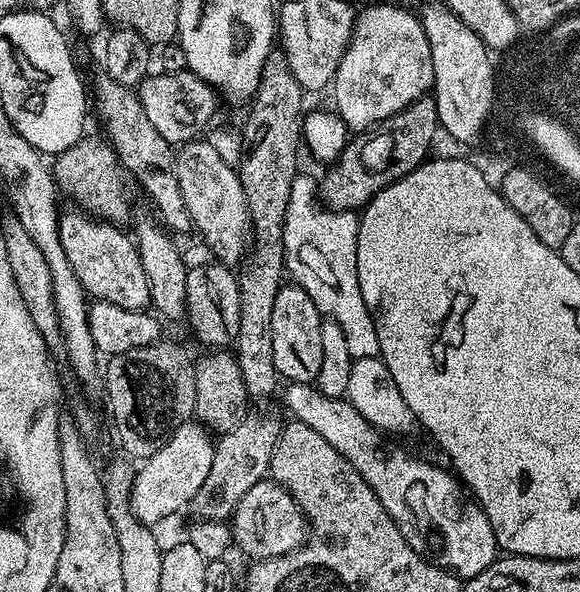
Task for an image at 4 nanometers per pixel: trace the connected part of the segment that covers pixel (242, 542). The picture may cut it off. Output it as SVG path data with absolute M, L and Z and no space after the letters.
M263 479L256 483L256 487L248 487L248 495L244 495L244 499L240 499L240 503L236 503L234 516L229 518L228 524L233 544L237 548L239 545L250 556L250 559L259 561L267 561L269 557L283 557L294 553L297 549L301 549L308 540L308 522L305 515L302 514L302 508L296 503L296 499L292 499L289 491L273 479Z

